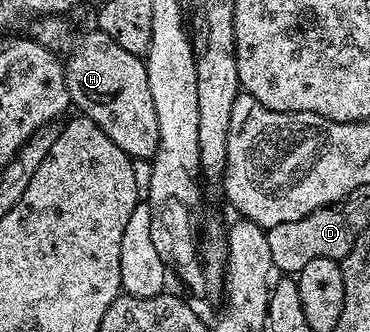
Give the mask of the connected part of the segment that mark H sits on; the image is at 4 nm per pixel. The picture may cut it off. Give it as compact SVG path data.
M98 27L92 28L65 57L65 79L71 104L82 116L93 119L121 151L133 159L150 159L159 146L157 110L149 92L146 60L138 53L125 51Z

